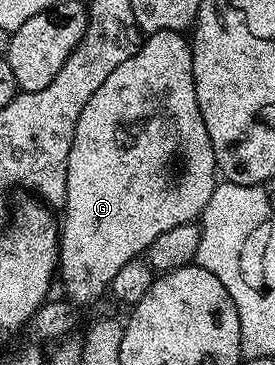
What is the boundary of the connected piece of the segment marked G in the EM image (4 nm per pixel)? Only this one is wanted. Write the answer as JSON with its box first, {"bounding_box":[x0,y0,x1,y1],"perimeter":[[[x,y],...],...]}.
{"bounding_box":[58,32,217,306],"perimeter":[[[152,32],[140,44],[133,58],[125,58],[101,86],[97,86],[97,94],[85,102],[85,110],[81,110],[81,118],[77,118],[77,130],[73,134],[73,146],[69,150],[67,163],[67,213],[61,216],[61,235],[59,238],[58,271],[63,276],[63,284],[67,287],[66,299],[76,306],[87,304],[99,296],[99,291],[106,289],[111,279],[125,266],[125,262],[142,257],[148,246],[165,230],[172,226],[181,226],[198,221],[202,217],[205,206],[213,194],[217,183],[217,169],[213,146],[209,142],[209,130],[205,130],[205,122],[201,118],[201,110],[197,106],[197,90],[193,78],[193,58],[188,37],[183,32]]]}

